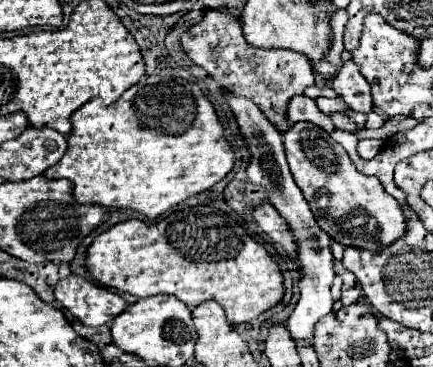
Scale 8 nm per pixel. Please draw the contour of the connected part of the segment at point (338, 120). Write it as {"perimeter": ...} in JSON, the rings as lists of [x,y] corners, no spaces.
{"perimeter":[[[332,112],[332,114],[330,114],[330,120],[332,120],[334,126],[340,128],[340,130],[348,130],[348,132],[354,132],[354,130],[356,130],[356,126],[352,124],[352,120],[348,120],[342,112]]]}

